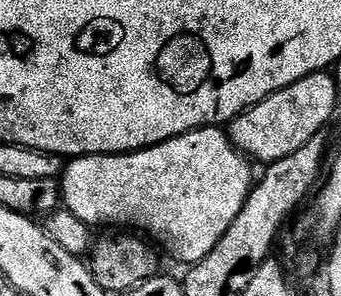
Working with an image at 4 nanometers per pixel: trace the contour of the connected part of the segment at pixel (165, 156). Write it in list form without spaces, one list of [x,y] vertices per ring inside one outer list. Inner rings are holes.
[[[202,127],[155,147],[146,147],[143,151],[129,151],[126,155],[80,155],[72,158],[61,172],[62,206],[71,211],[73,217],[81,217],[81,221],[85,221],[92,229],[107,227],[110,223],[115,229],[140,227],[144,236],[150,237],[164,252],[167,250],[184,265],[200,263],[209,249],[213,249],[213,245],[225,237],[225,229],[237,221],[237,213],[241,213],[253,186],[251,166],[252,160],[232,145],[226,130]]]

